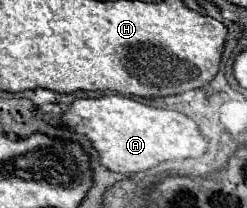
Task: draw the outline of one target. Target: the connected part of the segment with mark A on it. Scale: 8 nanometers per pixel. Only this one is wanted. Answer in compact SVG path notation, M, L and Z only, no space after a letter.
M118 94L76 98L68 110L62 112L60 124L68 126L76 134L84 134L98 152L100 164L112 172L122 174L142 172L164 160L198 158L206 150L206 140L200 136L196 122L188 116L176 110L152 108Z

